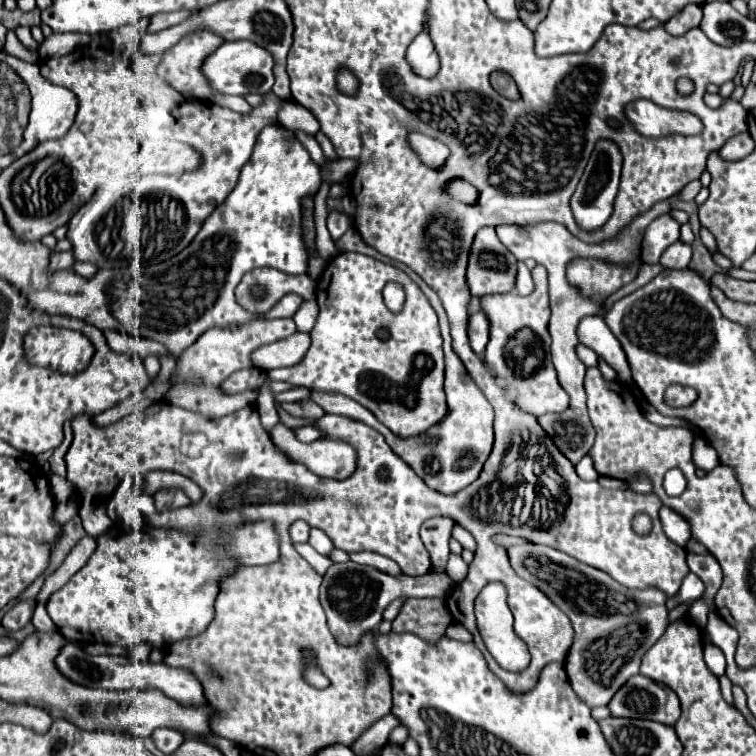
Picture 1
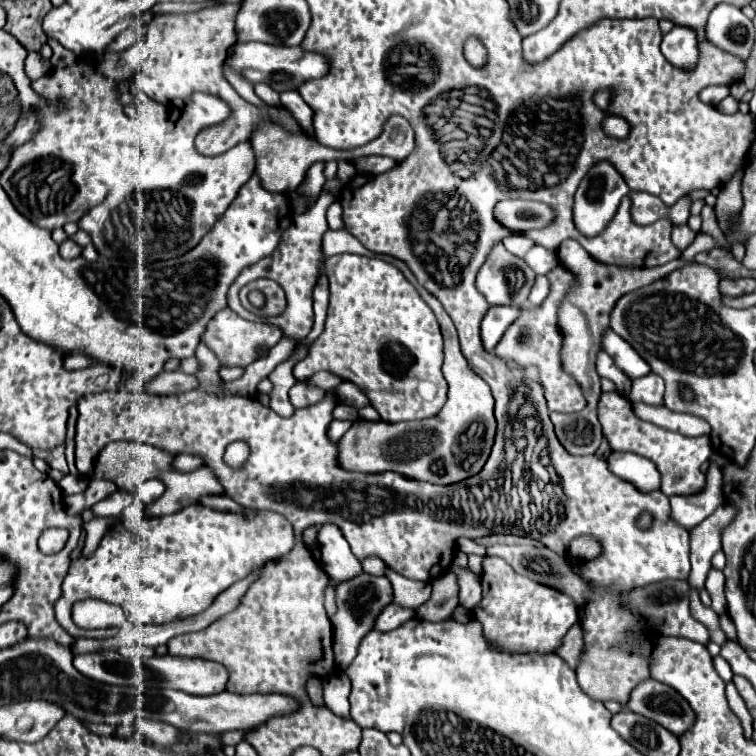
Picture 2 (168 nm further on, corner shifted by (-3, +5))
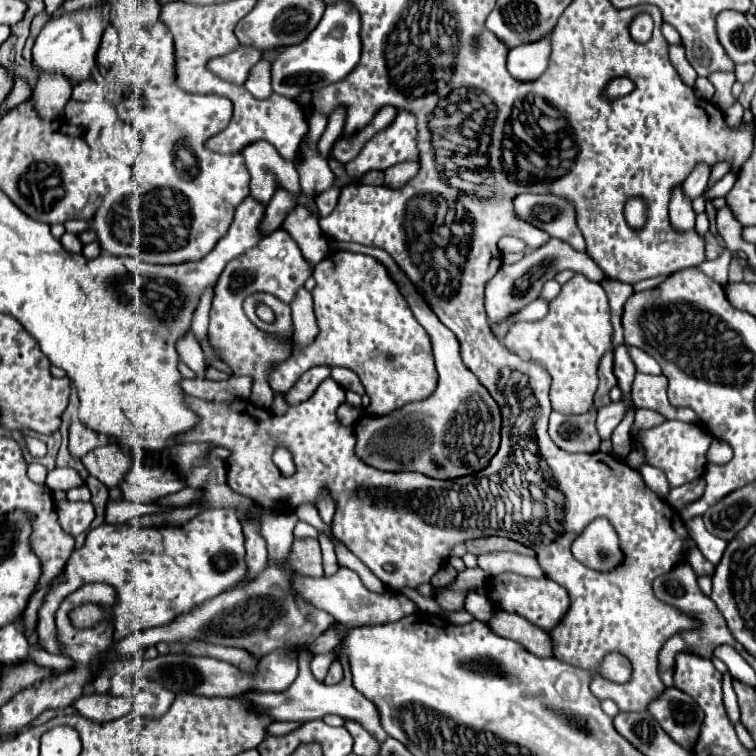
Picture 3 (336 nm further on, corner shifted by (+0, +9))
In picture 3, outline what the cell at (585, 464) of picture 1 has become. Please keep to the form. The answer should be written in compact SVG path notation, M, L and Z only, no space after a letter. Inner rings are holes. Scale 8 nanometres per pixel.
M629 397L625 401L611 402L607 406L603 406L597 414L597 430L599 430L600 437L610 439L613 432L613 428L623 420L627 410L634 406L634 403Z

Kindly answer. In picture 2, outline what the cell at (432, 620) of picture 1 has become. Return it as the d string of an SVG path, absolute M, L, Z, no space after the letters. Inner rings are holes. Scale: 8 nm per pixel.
M446 572L432 582L432 596L428 602L416 608L414 618L428 622L444 622L452 618L452 612L458 604L460 600L458 600L456 576L452 572Z

